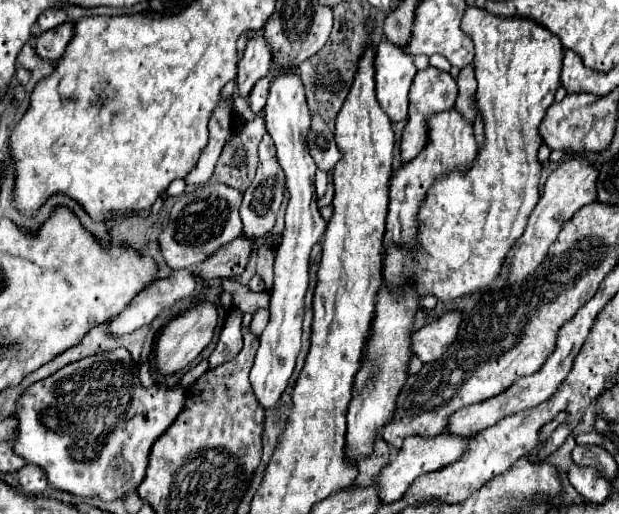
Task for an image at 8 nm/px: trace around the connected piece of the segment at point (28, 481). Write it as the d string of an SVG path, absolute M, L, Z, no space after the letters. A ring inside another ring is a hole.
M26 465L22 467L22 471L18 471L18 483L28 497L34 497L36 493L42 493L48 487L46 473L34 465Z

